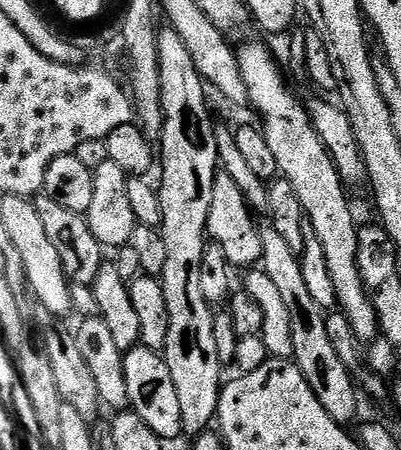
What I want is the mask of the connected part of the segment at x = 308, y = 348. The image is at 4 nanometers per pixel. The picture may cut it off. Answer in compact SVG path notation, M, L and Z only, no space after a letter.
M269 227L261 230L262 234L262 259L260 267L272 279L272 283L280 291L284 304L288 306L288 316L292 319L292 347L295 365L300 367L304 379L308 379L308 387L312 387L312 395L320 399L320 407L336 419L340 426L349 426L349 421L358 413L359 386L354 376L340 363L340 355L336 355L336 347L332 347L332 339L328 339L328 327L326 326L326 313L319 298L308 291L308 283L304 283L304 271L299 254L284 243L280 231Z

